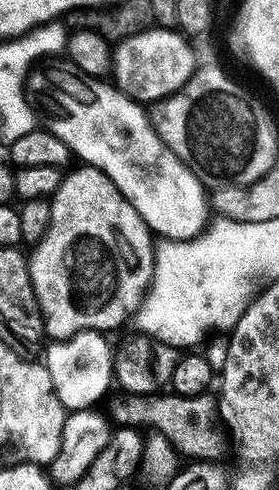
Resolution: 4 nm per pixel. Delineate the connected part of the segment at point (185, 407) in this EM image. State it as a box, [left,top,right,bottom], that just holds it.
[114,392,223,462]

